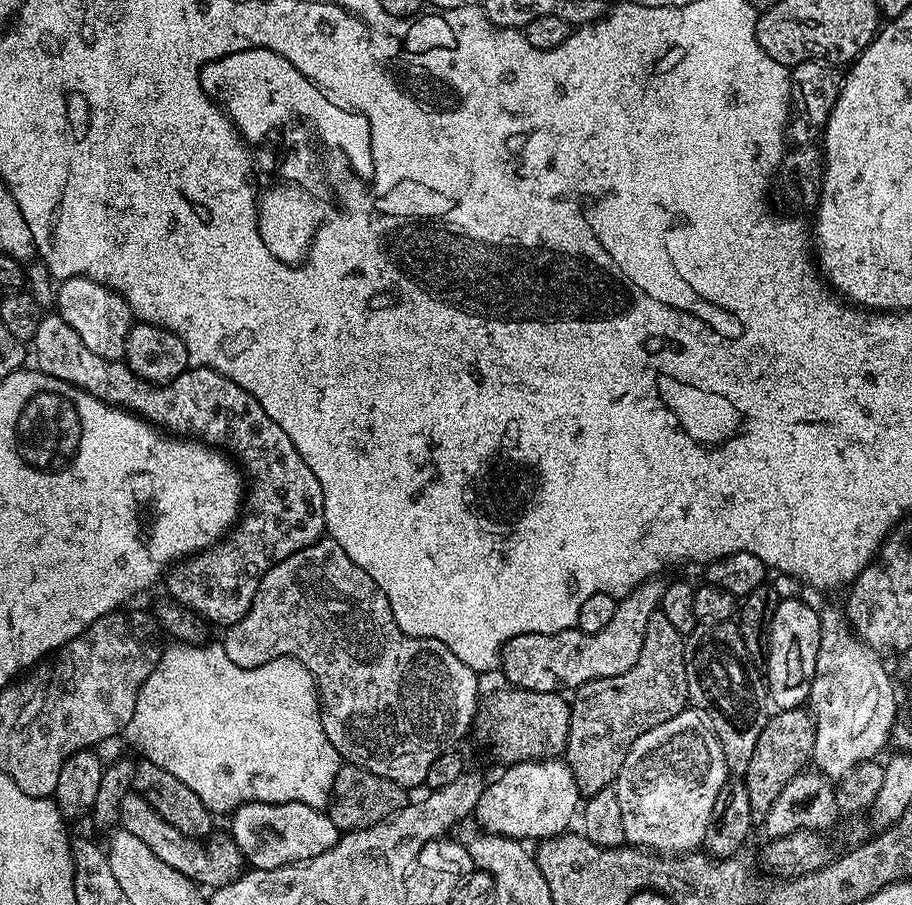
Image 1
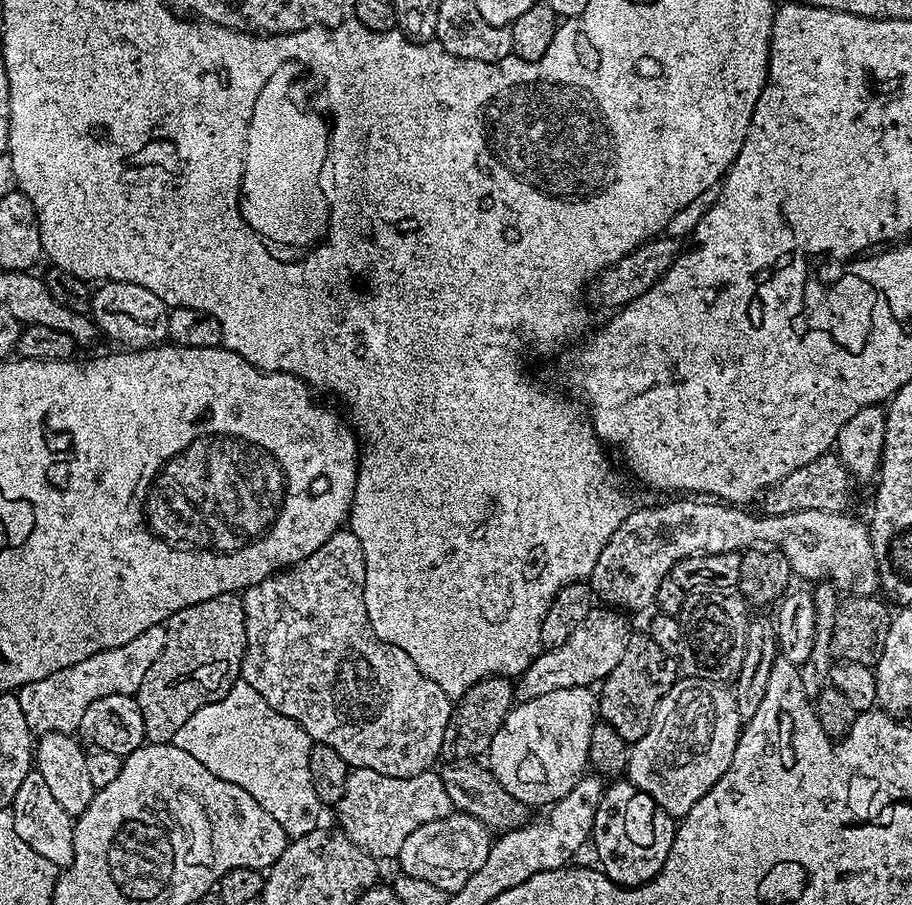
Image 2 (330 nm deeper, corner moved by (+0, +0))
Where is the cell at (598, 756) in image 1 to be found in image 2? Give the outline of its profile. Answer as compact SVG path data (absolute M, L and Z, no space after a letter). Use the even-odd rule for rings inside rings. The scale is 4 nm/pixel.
M646 634L629 635L628 645L618 658L618 666L610 670L610 674L598 688L598 716L601 721L614 730L618 730L623 740L635 742L641 740L650 730L652 719L660 699L672 689L678 679L677 661L658 642L654 642Z

